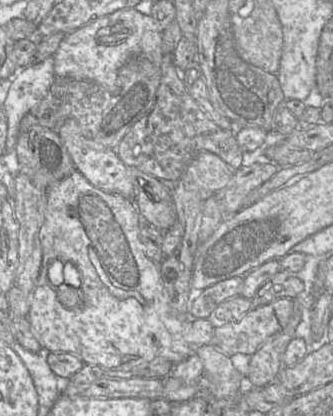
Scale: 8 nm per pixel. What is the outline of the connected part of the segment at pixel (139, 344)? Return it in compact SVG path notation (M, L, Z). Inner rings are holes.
M74 169L70 175L61 181L50 186L46 202L45 222L40 230L42 267L36 286L32 293L32 300L28 313L28 319L31 327L36 334L41 347L46 350L46 352L71 353L77 356L84 362L84 364L87 365L97 365L104 369L128 370L140 364L151 362L156 358L167 359L176 365L189 355L195 353L198 347L205 344L210 344L213 337L214 326L208 319L194 318L190 315L180 315L170 308L160 275L159 263L156 263L148 258L145 253L144 245L140 238L139 218L140 213L138 212L133 200L125 198L120 194L107 193L96 188L77 169ZM54 260L59 260L64 265L69 262L76 267L81 280L81 287L76 288L77 295L67 283L62 283L60 286L54 286L51 283L48 277L48 269L51 264L53 264Z

